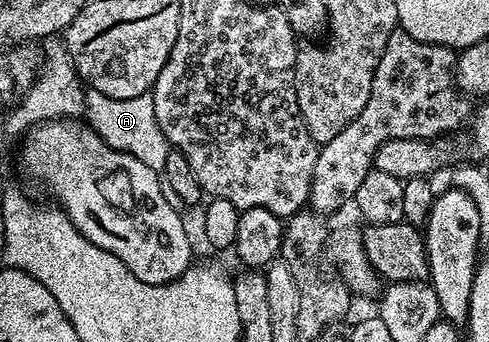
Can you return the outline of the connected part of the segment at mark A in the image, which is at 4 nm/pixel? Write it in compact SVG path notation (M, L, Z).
M89 92L83 103L86 113L88 109L87 124L110 147L134 155L134 159L146 163L146 167L157 171L163 170L170 146L156 122L151 96L136 96L107 97L104 93Z

